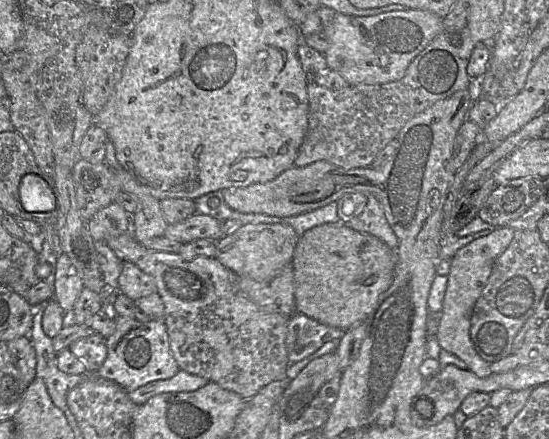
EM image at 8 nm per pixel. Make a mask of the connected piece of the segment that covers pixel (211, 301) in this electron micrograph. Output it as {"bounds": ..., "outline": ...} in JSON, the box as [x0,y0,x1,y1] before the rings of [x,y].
{"bounds":[105,232,290,400],"outline":[[[125,232],[120,235],[111,236],[105,240],[108,247],[114,251],[118,258],[123,262],[129,261],[137,265],[144,273],[153,277],[157,293],[162,298],[165,306],[164,323],[169,336],[170,348],[172,354],[178,364],[178,367],[190,374],[198,375],[208,379],[210,382],[216,383],[222,388],[239,394],[245,400],[252,398],[259,390],[269,383],[279,380],[286,376],[286,370],[290,363],[288,360],[288,352],[286,348],[286,336],[290,317],[281,314],[266,312],[261,309],[255,302],[248,298],[238,286],[238,275],[226,268],[215,257],[198,256],[192,260],[183,259],[178,253],[162,252],[145,248],[139,243],[132,232]]]}

